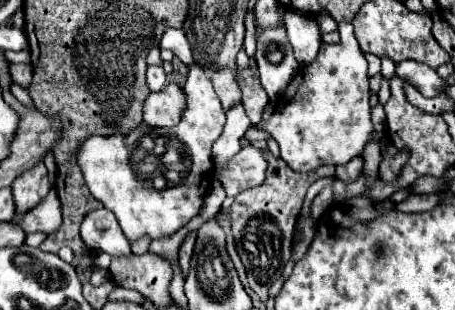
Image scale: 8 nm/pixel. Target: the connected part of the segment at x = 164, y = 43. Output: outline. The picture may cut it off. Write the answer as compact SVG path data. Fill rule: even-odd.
M168 29L160 41L160 49L170 49L184 65L194 65L192 47L182 29Z

